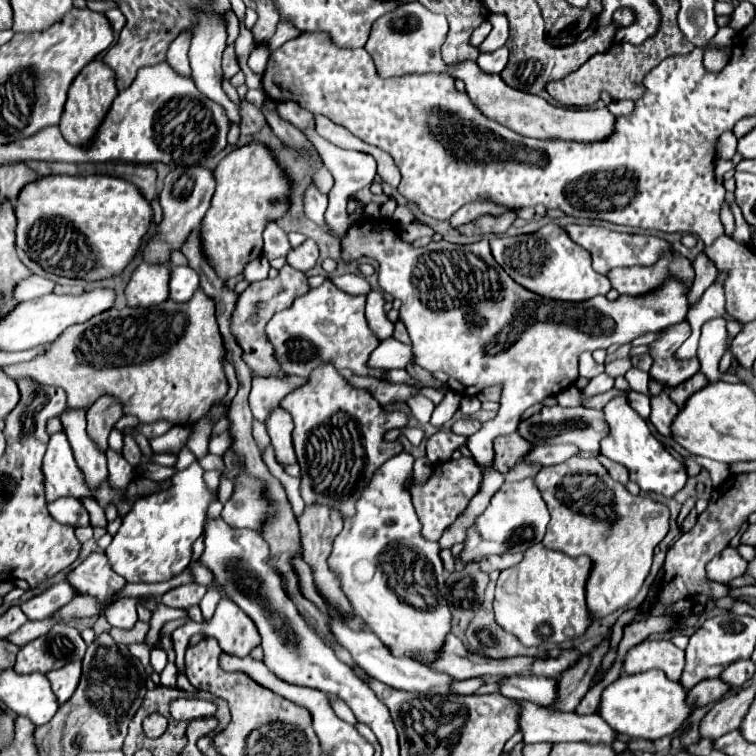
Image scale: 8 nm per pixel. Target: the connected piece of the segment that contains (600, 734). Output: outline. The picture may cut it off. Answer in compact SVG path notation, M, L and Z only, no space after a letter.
M523 701L523 713L521 713L521 723L523 731L523 741L525 743L561 743L561 741L583 741L589 745L613 745L617 739L617 731L609 727L597 713L591 715L579 715L579 713L557 713L549 711L547 707L539 707L535 703Z

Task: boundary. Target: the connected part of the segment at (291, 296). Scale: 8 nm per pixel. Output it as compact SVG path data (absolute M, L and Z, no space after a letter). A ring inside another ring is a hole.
M283 265L279 269L279 275L275 279L263 279L257 283L251 283L237 299L235 311L231 315L231 333L237 337L239 347L243 349L243 361L251 367L253 375L261 377L285 377L281 367L271 359L271 345L267 345L267 337L263 327L267 321L281 309L287 309L299 295L305 295L309 291L305 273L299 273L291 265Z

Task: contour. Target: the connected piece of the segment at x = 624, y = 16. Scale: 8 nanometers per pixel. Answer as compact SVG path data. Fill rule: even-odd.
M626 7L619 8L613 14L613 21L618 27L628 27L635 21L635 13Z

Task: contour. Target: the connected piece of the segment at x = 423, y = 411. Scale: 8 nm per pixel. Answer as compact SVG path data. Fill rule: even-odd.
M419 395L419 397L411 397L406 403L410 407L415 419L417 419L421 425L429 423L431 413L433 413L433 407L435 407L435 405L431 403L431 399Z

